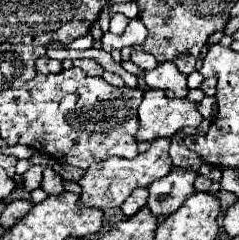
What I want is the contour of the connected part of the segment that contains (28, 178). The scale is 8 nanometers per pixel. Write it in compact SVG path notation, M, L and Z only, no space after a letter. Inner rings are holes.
M31 166L31 168L23 174L23 182L25 182L25 190L27 190L27 192L35 190L35 188L41 184L41 172L43 172L41 166Z

